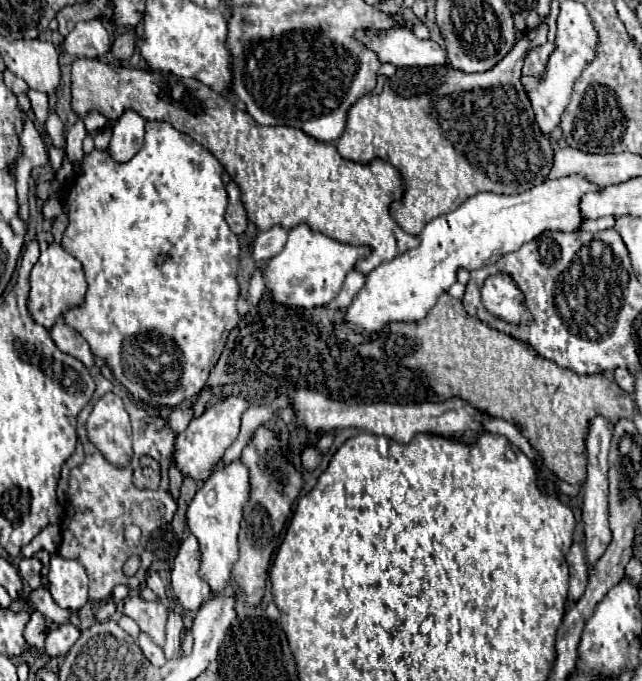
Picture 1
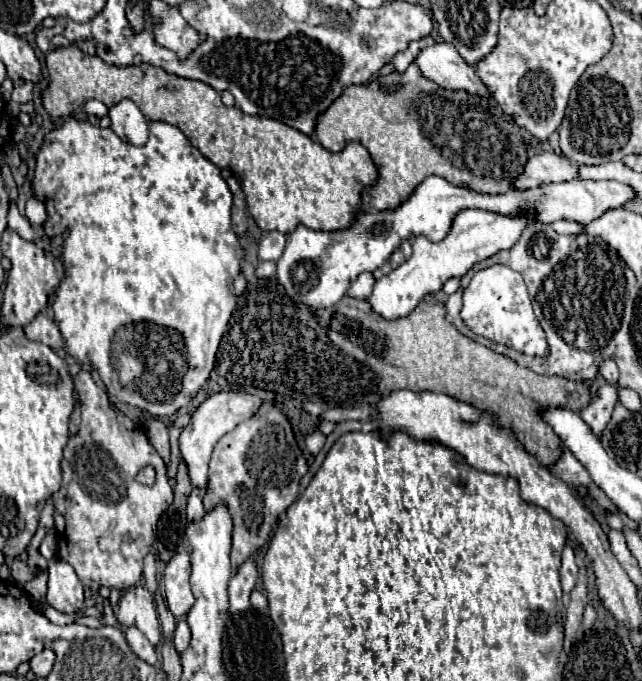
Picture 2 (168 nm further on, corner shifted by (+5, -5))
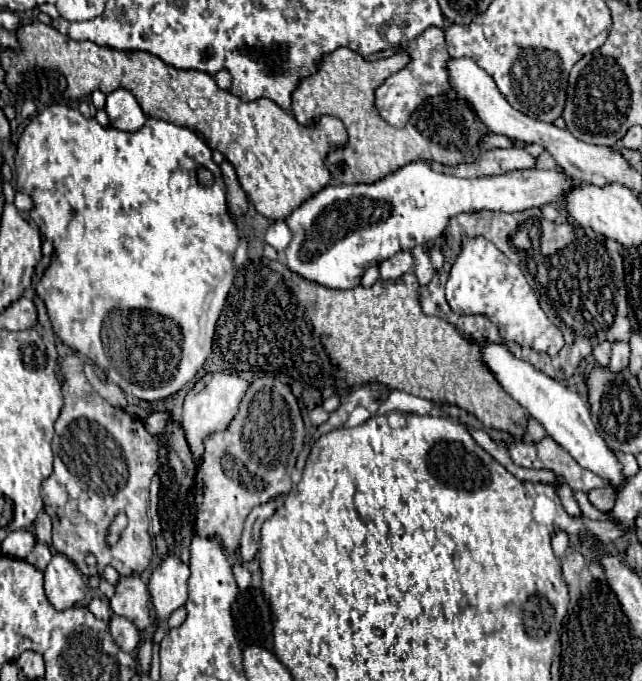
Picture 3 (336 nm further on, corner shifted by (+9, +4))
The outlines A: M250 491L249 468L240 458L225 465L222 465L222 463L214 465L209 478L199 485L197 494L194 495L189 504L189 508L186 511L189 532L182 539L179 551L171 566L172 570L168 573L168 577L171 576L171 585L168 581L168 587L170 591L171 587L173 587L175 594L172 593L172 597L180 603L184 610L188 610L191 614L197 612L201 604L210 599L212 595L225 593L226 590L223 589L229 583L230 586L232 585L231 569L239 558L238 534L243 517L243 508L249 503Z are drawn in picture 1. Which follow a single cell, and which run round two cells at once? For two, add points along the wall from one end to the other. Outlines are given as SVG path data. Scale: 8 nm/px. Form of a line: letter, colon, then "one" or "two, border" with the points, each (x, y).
A: two, border (189, 532), (196, 538), (200, 550), (200, 567), (198, 572), (213, 594)

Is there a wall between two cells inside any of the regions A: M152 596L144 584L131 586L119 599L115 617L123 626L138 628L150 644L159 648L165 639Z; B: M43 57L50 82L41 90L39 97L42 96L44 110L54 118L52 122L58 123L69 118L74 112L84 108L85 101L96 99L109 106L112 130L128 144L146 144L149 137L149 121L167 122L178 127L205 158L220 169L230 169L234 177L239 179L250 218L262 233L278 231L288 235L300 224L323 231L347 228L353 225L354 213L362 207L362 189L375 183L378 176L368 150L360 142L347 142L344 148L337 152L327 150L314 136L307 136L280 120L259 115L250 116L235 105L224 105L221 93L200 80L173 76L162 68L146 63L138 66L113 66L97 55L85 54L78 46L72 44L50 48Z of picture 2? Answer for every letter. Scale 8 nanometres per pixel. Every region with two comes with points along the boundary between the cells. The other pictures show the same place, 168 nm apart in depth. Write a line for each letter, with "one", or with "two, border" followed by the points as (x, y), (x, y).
A: one
B: two, border (109, 107), (124, 98), (128, 98), (148, 121)

